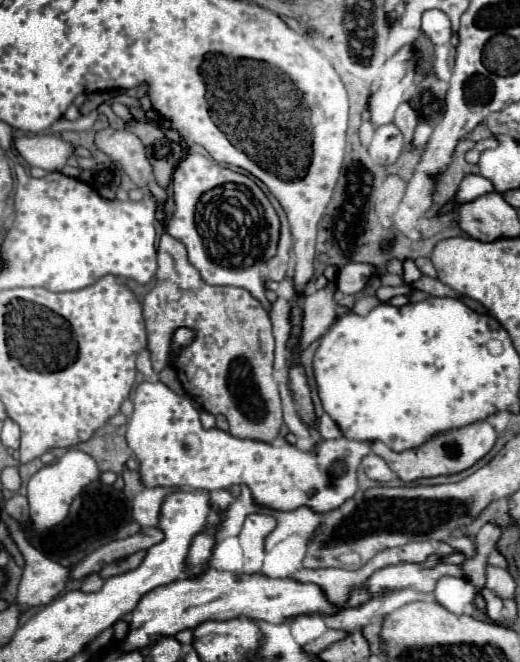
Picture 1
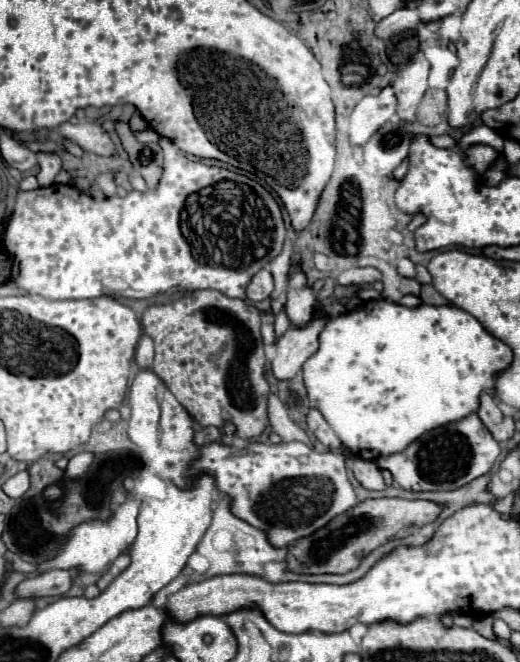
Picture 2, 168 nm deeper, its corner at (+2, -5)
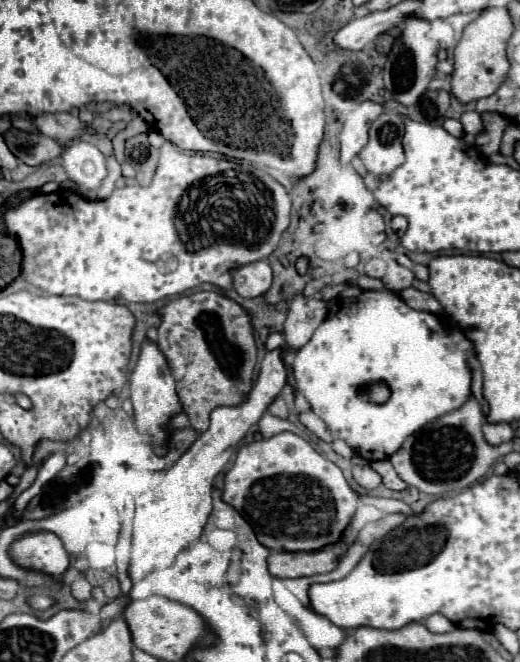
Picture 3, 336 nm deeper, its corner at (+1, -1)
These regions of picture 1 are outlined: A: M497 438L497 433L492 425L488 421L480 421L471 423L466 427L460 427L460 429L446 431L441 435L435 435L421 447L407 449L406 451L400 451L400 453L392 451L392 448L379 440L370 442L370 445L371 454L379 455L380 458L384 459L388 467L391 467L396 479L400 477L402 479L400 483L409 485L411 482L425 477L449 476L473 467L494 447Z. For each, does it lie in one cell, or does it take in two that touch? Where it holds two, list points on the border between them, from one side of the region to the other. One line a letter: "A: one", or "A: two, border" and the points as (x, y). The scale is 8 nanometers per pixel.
A: one

